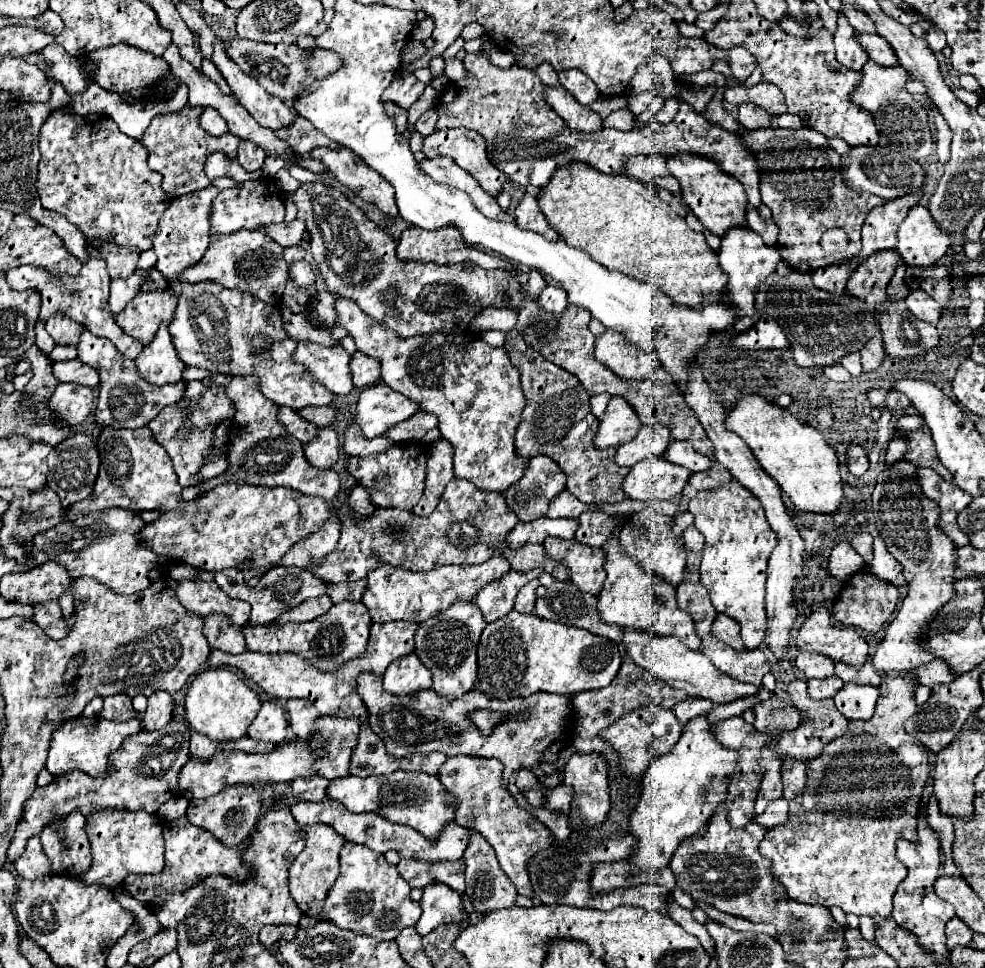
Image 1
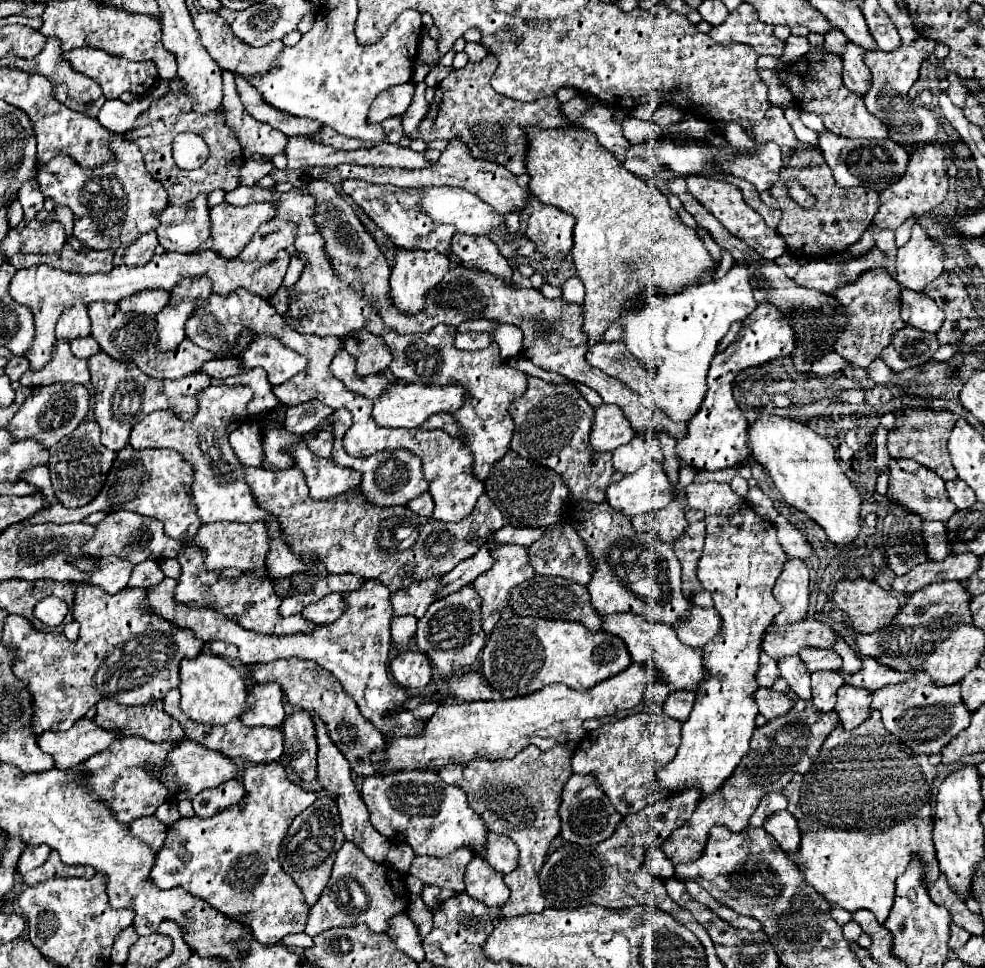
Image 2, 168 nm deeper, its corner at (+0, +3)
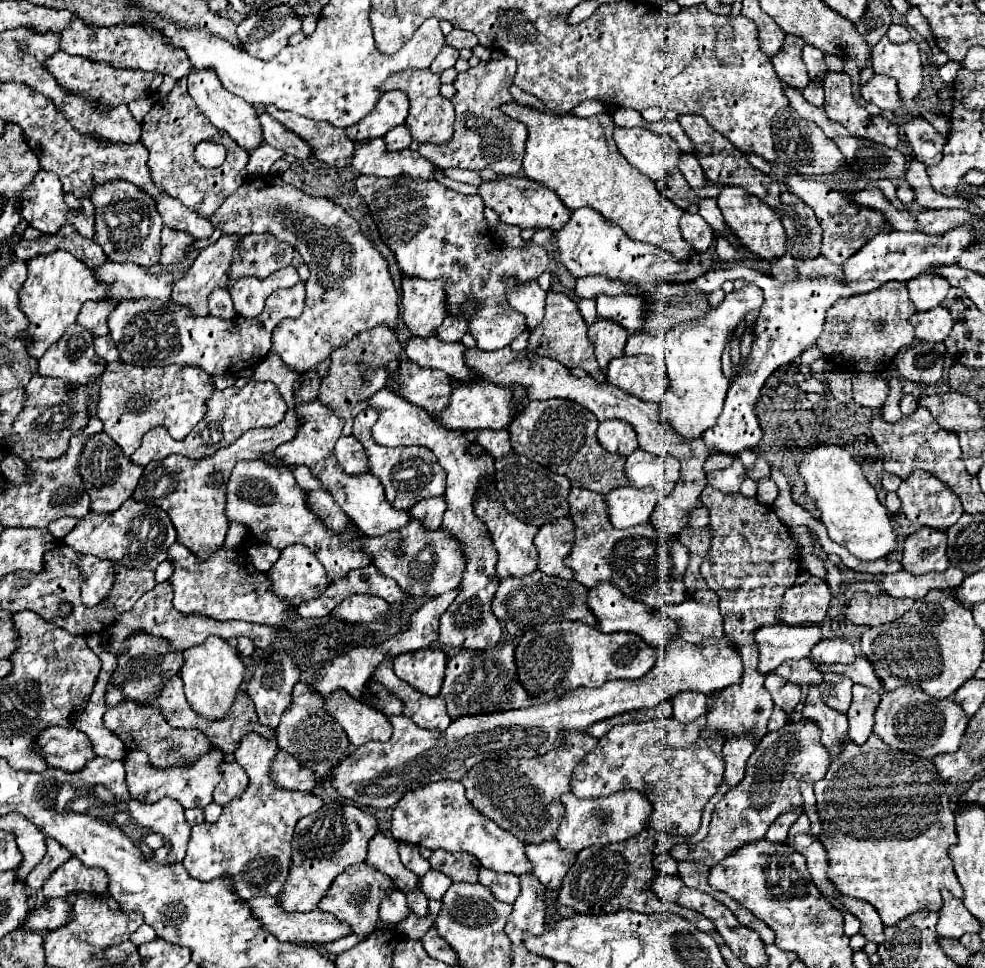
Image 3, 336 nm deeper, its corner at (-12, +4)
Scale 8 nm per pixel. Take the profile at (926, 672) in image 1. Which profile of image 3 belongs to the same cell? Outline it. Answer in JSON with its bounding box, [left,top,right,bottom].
[818,657,882,693]

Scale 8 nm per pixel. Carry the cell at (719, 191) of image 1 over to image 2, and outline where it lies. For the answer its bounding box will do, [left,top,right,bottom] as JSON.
[688,176,786,260]

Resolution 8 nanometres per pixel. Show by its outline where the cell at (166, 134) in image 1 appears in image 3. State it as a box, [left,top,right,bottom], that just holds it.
[142,77,248,219]

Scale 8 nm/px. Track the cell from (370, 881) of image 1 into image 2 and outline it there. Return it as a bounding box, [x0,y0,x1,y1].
[304,842,408,938]

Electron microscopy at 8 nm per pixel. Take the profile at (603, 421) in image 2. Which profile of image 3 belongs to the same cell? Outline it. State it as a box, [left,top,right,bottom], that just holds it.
[596,419,638,455]

